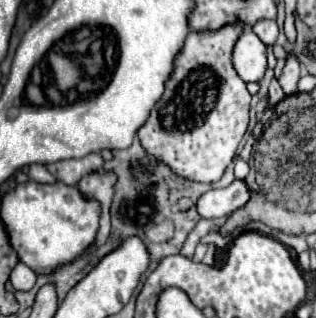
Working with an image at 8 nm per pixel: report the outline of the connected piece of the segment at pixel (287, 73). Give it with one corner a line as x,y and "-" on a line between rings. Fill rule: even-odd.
291,56
291,58
287,58
287,64
285,64
283,74
279,78
281,88
285,90
287,96
297,92
297,80
299,80
299,60
295,56

